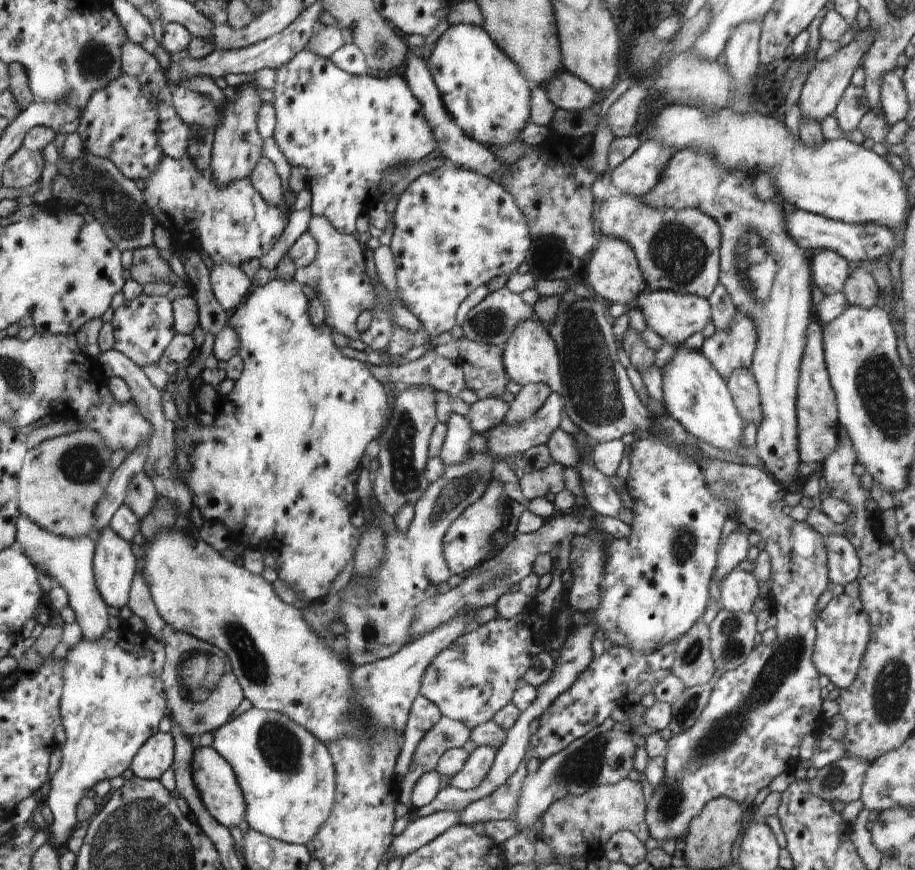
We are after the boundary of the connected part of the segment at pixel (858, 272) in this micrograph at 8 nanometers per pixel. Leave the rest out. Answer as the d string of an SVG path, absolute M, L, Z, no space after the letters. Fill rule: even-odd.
M857 267L849 274L841 291L849 305L867 309L878 304L880 288L864 267Z

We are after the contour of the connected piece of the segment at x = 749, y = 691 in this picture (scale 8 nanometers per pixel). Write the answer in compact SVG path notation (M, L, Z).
M670 415L666 419L655 418L655 424L671 440L670 444L688 445L695 450L696 462L711 493L732 504L732 515L735 518L740 517L752 532L760 534L761 540L766 542L765 551L768 552L771 562L768 584L777 618L776 640L769 646L762 643L754 646L748 658L738 668L725 671L712 689L708 704L696 722L680 734L672 735L667 741L663 781L654 789L645 810L649 836L660 844L668 839L678 840L686 836L689 822L700 814L704 805L712 799L728 797L739 805L742 802L752 804L756 794L768 786L776 776L782 772L796 770L800 763L798 752L802 738L807 734L816 737L822 732L825 719L820 713L820 707L824 700L820 697L820 674L813 665L812 653L817 635L815 620L819 616L819 613L816 613L816 603L830 582L823 536L806 521L798 522L790 515L782 513L785 494L780 490L779 483L762 466L737 465L705 457L682 423Z

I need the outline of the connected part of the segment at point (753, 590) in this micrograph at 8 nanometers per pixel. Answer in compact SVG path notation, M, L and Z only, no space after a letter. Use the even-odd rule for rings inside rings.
M732 571L719 585L721 606L729 611L747 613L758 596L758 582L748 571Z

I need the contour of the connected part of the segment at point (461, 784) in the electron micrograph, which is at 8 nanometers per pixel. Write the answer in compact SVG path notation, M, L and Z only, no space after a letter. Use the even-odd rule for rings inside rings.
M478 747L473 750L464 766L452 777L448 785L463 791L476 788L491 772L496 753L498 749L494 747Z

